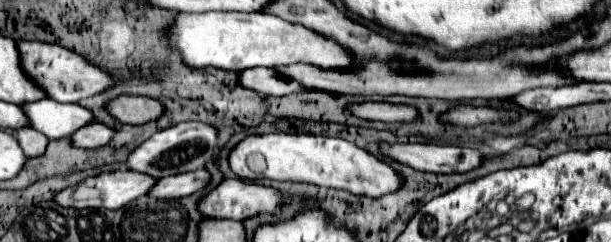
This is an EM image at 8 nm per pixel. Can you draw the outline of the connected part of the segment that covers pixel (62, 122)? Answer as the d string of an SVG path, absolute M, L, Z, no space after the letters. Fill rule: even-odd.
M40 99L34 103L20 105L28 123L44 133L48 139L70 137L78 127L92 121L92 113L76 103L58 103L52 99Z

